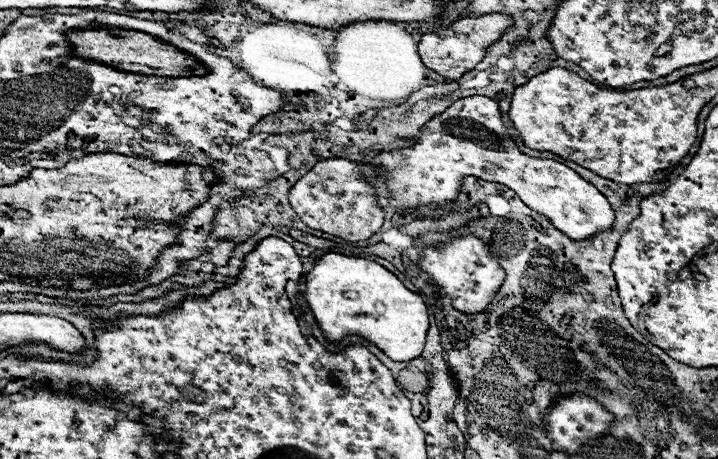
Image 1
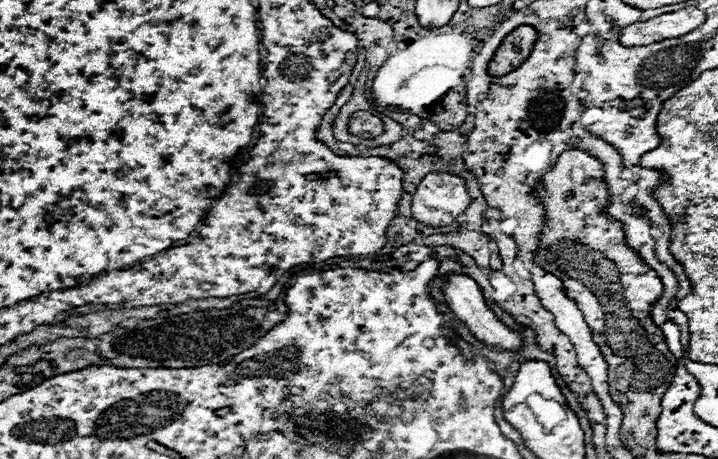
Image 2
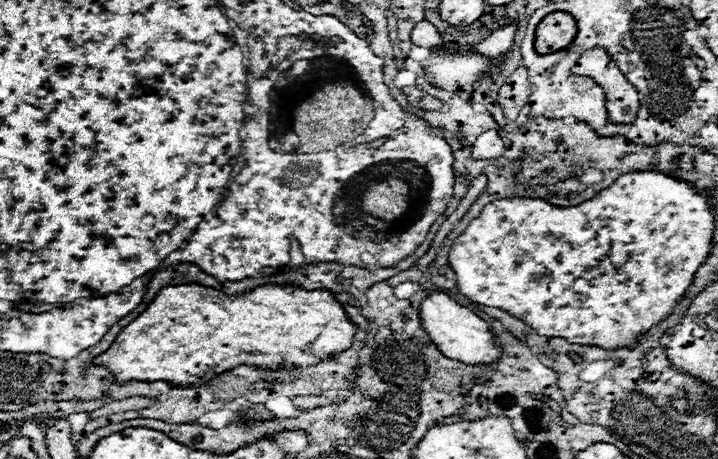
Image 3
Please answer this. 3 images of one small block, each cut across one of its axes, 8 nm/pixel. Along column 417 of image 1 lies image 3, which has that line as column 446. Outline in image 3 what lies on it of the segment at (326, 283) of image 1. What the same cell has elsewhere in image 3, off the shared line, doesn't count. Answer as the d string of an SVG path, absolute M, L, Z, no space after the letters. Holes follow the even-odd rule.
M432 290L422 300L422 304L420 304L420 322L422 322L422 328L426 330L426 334L432 338L434 346L438 346L438 350L450 360L458 360L458 362L476 366L476 364L498 362L500 356L502 356L502 348L494 342L492 326L488 322L484 322L482 318L478 318L470 308L460 306L458 302L454 302L444 292Z

